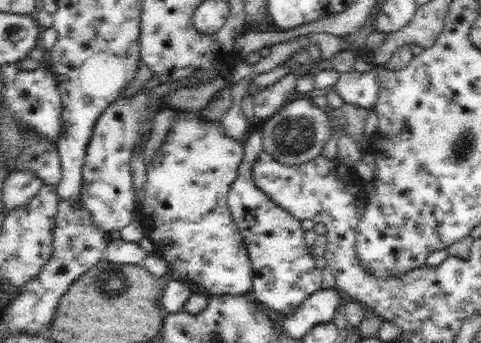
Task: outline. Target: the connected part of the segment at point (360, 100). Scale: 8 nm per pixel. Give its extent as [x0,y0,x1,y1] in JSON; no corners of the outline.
[334,68,380,109]

